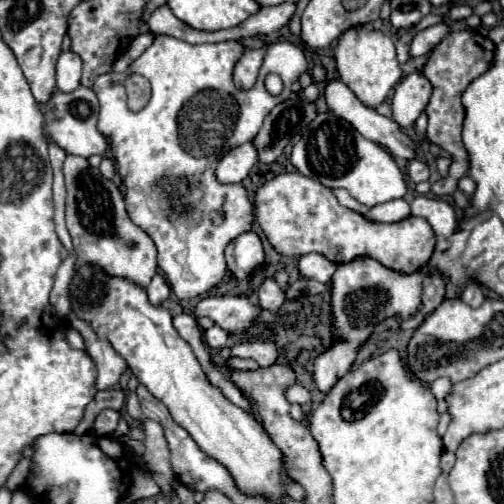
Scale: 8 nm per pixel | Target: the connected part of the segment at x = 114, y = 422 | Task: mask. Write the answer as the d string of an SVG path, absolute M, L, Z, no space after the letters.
M106 408L106 410L102 410L96 416L94 430L98 434L114 434L114 430L118 426L118 420L120 420L120 412L118 410L112 410L112 408Z

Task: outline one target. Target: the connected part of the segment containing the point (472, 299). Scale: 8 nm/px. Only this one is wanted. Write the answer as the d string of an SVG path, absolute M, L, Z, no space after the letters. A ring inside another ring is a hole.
M470 282L470 284L464 288L464 292L462 292L462 300L464 300L468 306L472 306L472 308L482 306L482 302L484 302L484 292L482 292L482 288L480 288L476 282Z

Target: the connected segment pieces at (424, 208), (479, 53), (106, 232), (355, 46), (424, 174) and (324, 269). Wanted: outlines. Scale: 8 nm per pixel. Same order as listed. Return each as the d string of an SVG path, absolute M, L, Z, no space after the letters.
M416 196L410 204L414 216L422 216L436 232L436 250L446 250L448 236L456 226L456 210L450 202L436 196Z
M460 30L460 32L450 32L428 56L422 74L430 80L432 84L432 98L428 102L426 108L426 116L428 116L428 140L442 146L450 156L452 156L452 164L448 170L448 176L434 182L432 184L432 192L436 196L450 196L456 190L458 180L468 172L468 152L462 144L460 132L462 132L462 122L464 122L464 106L462 106L462 92L468 88L468 84L478 78L480 74L484 74L494 60L494 50L496 44L486 38L480 36L476 30Z
M66 156L64 180L68 192L66 226L78 258L86 264L100 266L108 276L128 278L140 288L146 288L158 272L156 246L152 238L128 218L118 186L112 180L106 180L98 168L90 168L86 158L80 156Z
M352 28L342 34L336 50L336 70L340 80L364 102L368 108L378 108L382 102L390 98L392 88L402 80L402 66L396 58L396 48L388 36L378 30Z
M410 160L410 164L408 164L408 176L410 176L412 182L422 182L422 180L430 178L430 170L428 170L426 162Z
M306 254L298 260L298 272L300 276L308 278L308 280L316 280L316 282L322 282L322 284L328 284L332 274L336 270L336 264L326 260L324 256L320 254Z

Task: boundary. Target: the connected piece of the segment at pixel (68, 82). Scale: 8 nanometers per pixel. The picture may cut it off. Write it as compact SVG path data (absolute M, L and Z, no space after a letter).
M70 50L62 52L58 56L56 62L56 86L62 92L72 92L80 86L80 72L82 72L82 64L80 64L80 56L72 54Z

